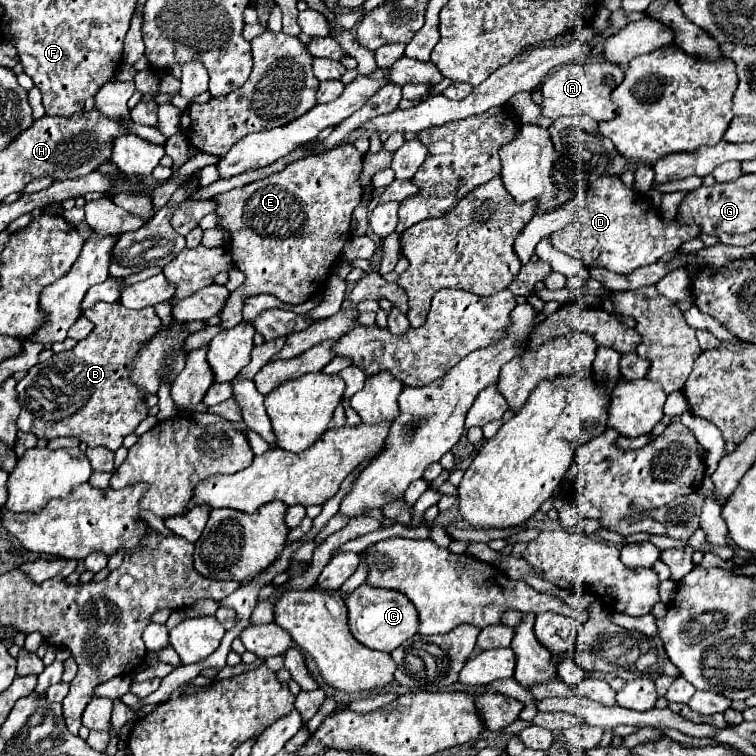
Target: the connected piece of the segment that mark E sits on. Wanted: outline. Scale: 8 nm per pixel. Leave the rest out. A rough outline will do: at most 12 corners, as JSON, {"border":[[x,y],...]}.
{"border":[[340,146],[214,196],[246,296],[324,290],[362,200]]}

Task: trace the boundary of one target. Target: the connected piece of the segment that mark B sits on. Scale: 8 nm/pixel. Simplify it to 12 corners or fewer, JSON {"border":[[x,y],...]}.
{"border":[[154,308],[84,310],[92,334],[18,382],[18,428],[116,452],[148,416],[130,366]]}

